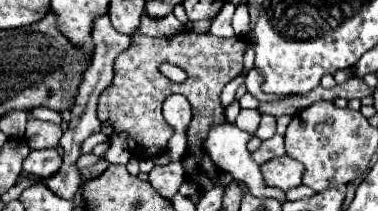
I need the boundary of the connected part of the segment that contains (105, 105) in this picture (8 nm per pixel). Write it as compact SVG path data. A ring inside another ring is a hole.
M182 31L172 37L146 37L136 33L132 37L130 49L122 51L114 63L114 81L106 87L98 101L98 119L112 121L114 129L128 131L128 149L132 157L146 159L166 151L166 143L172 137L174 129L162 117L162 103L168 95L180 93L184 95L194 111L194 119L188 129L188 153L184 157L184 167L188 179L192 179L200 191L210 191L218 185L218 167L208 157L206 149L202 149L208 129L214 123L224 121L224 107L220 103L220 93L228 81L242 73L242 57L246 51L246 41L242 37L214 37L214 35L198 35L194 31ZM160 63L174 63L188 73L184 83L174 83L164 75L158 75Z

